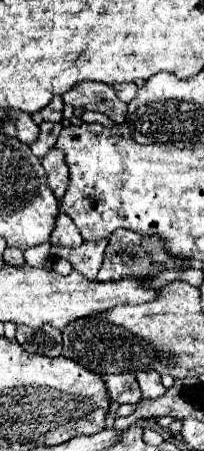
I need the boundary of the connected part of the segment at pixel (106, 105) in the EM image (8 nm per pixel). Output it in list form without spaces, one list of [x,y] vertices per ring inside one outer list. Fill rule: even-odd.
[[[78,83],[72,91],[62,95],[64,103],[72,107],[82,107],[86,111],[100,111],[108,115],[114,123],[124,123],[126,117],[126,103],[122,103],[112,85],[108,83]]]

